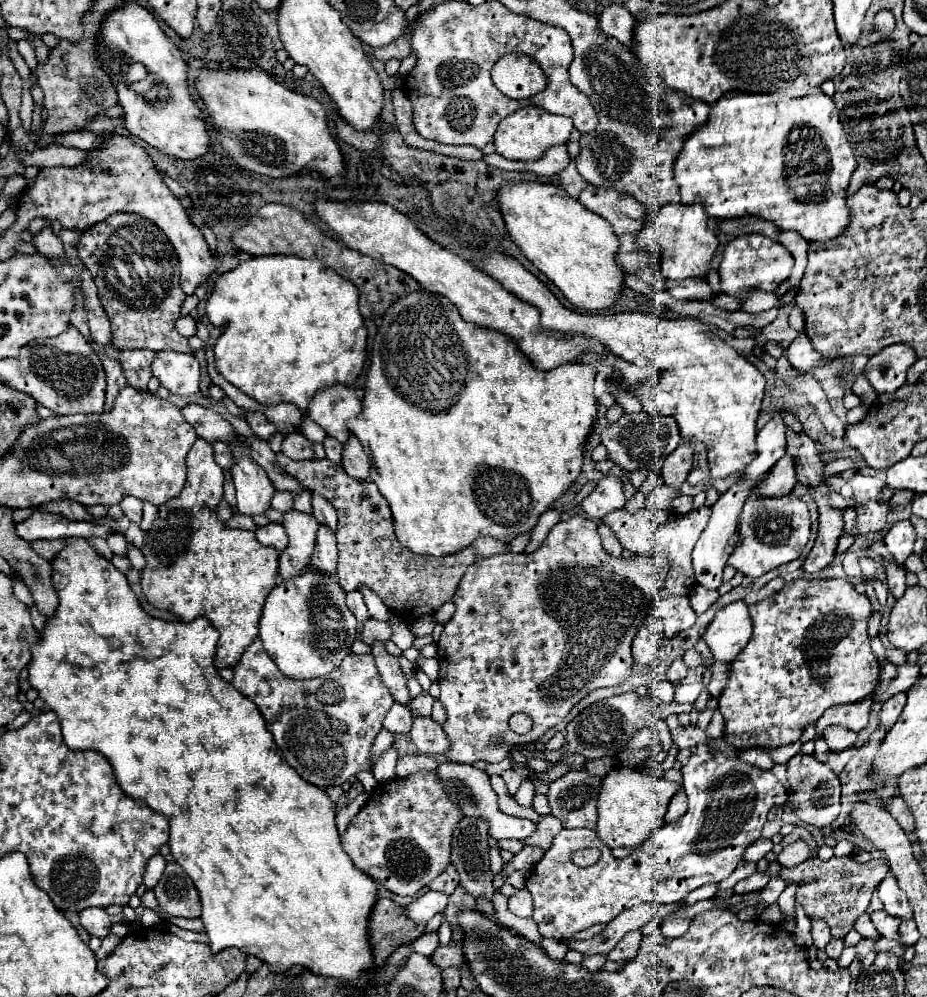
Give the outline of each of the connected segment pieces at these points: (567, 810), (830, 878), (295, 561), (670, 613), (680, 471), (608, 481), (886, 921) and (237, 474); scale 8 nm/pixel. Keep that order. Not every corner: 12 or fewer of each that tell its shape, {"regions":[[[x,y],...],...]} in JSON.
{"regions":[[[571,771],[549,785],[553,815],[597,827],[603,777]],[[807,859],[799,883],[809,919],[843,939],[885,879],[887,861]],[[285,513],[289,547],[279,555],[279,575],[295,579],[311,563],[313,515]],[[689,597],[659,599],[657,615],[665,639],[691,629],[697,615]],[[681,443],[663,463],[667,487],[679,487],[693,467],[693,449]],[[605,475],[583,501],[591,519],[623,509],[623,481]],[[885,911],[871,915],[881,937],[898,941],[900,919]],[[241,441],[229,447],[237,511],[265,515],[275,493],[267,473]]]}

